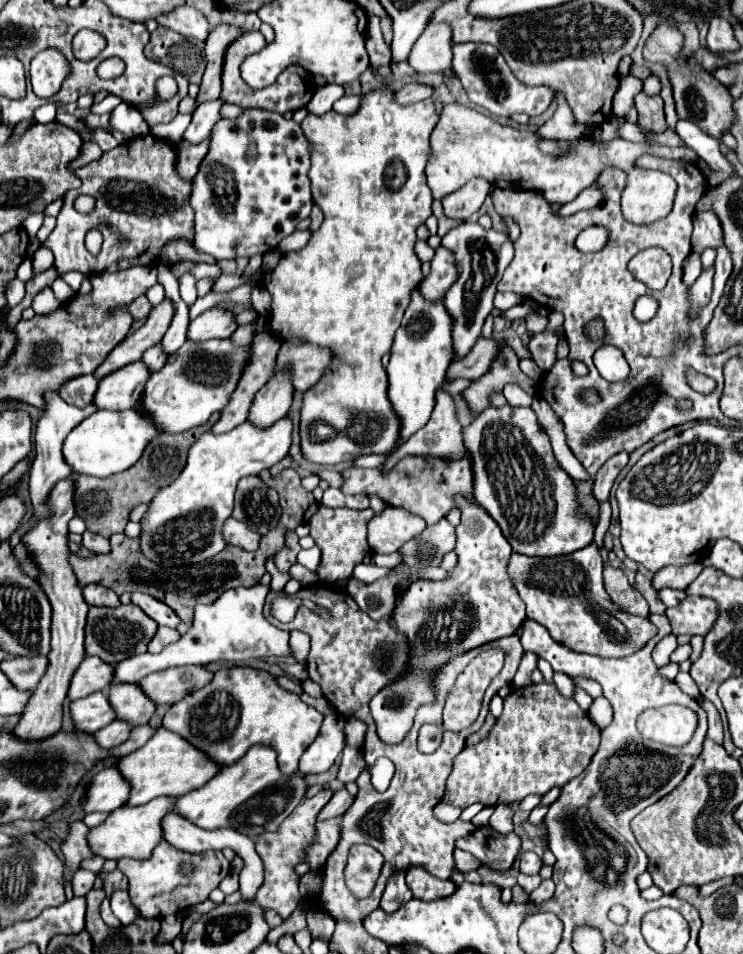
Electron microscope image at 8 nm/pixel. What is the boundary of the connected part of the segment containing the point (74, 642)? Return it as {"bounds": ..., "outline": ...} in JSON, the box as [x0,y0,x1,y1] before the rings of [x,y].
{"bounds":[14,474,88,740],"outline":[[[72,474],[70,478],[58,482],[50,494],[48,506],[52,508],[50,518],[42,518],[36,528],[32,528],[22,542],[26,544],[28,552],[40,566],[38,582],[44,588],[46,596],[52,604],[52,648],[48,654],[48,670],[44,678],[40,680],[36,692],[32,694],[18,726],[14,728],[14,734],[22,740],[42,740],[52,736],[62,728],[62,704],[68,694],[68,686],[72,680],[72,674],[84,660],[84,626],[86,626],[86,614],[88,604],[82,596],[82,586],[76,582],[76,576],[72,572],[72,566],[68,564],[70,548],[68,548],[68,522],[76,516],[74,508],[74,480],[80,474]]]}

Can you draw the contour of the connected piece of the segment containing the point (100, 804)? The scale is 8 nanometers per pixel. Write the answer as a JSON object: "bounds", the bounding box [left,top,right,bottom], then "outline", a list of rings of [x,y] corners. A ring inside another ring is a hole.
{"bounds":[84,768,128,812],"outline":[[[104,768],[98,772],[92,782],[90,790],[84,798],[86,812],[112,812],[128,802],[128,780],[116,768]]]}

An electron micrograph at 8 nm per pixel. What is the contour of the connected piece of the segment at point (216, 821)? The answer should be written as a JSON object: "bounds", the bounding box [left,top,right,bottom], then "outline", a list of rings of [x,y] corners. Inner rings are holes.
{"bounds":[176,746,308,838],"outline":[[[252,746],[238,762],[222,768],[208,784],[196,788],[176,802],[176,812],[204,830],[234,828],[252,838],[262,832],[278,830],[280,822],[304,800],[308,792],[306,776],[300,772],[284,774],[278,768],[276,752],[268,746]]]}

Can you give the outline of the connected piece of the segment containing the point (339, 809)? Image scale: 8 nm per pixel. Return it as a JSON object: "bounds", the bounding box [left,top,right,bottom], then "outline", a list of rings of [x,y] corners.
{"bounds":[320,788,354,820],"outline":[[[340,788],[340,790],[332,796],[332,800],[322,808],[320,820],[330,820],[330,818],[336,818],[336,816],[344,814],[352,802],[354,802],[354,798],[350,796],[350,792],[348,792],[346,788]]]}

